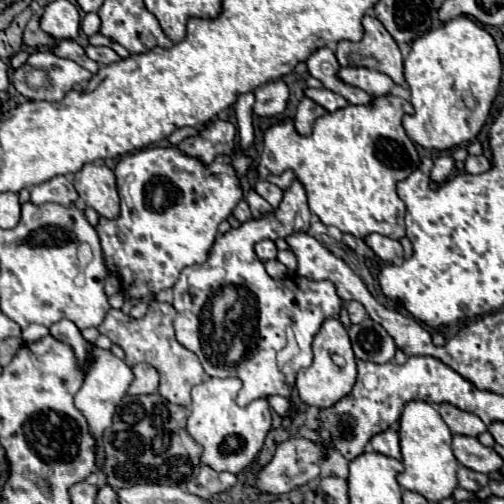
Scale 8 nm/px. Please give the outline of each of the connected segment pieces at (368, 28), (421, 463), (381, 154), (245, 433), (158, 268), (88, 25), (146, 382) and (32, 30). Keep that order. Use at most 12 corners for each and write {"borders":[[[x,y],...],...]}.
{"borders":[[[376,16],[360,42],[340,42],[340,66],[384,72],[406,86],[398,44]],[[428,402],[400,416],[398,484],[428,502],[452,496],[452,434]],[[404,98],[264,134],[260,178],[294,170],[326,226],[404,236],[420,166]],[[238,378],[192,388],[202,462],[242,472],[272,426],[266,400],[236,404]],[[124,156],[96,230],[126,300],[204,264],[242,200],[232,156]],[[86,14],[82,32],[92,36],[100,30],[98,14]],[[136,364],[128,394],[154,394],[160,384],[158,370]],[[34,16],[24,28],[24,46],[54,48],[56,40],[40,30]]]}

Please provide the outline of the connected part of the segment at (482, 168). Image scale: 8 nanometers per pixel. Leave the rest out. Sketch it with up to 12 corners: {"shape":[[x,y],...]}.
{"shape":[[468,156],[466,172],[482,174],[492,168],[486,156]]}

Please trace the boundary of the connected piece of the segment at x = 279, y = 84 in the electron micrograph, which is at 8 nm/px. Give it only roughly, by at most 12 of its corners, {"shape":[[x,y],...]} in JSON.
{"shape":[[284,80],[254,90],[256,114],[284,112],[290,92]]}

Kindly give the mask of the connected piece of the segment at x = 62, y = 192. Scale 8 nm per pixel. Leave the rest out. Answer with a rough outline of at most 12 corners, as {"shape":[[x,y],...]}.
{"shape":[[66,176],[36,184],[32,202],[74,206],[78,192]]}

